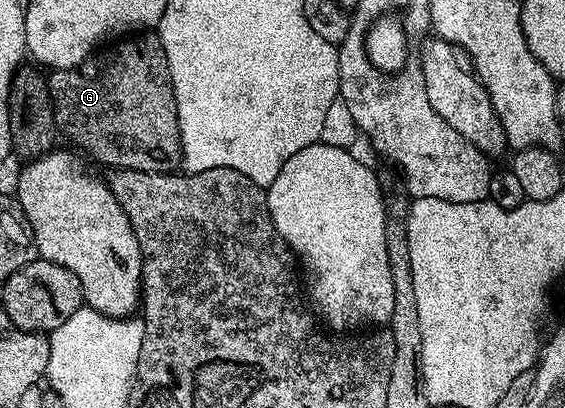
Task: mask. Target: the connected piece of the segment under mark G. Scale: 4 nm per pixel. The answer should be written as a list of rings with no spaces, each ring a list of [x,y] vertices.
[[[135,34],[112,44],[115,45],[104,56],[92,54],[75,68],[61,68],[50,73],[56,125],[62,135],[64,132],[72,136],[84,148],[82,151],[88,157],[91,155],[103,164],[111,164],[107,166],[112,169],[128,168],[142,172],[171,172],[178,169],[183,154],[179,141],[179,119],[171,76],[167,73],[169,62],[158,35]]]

